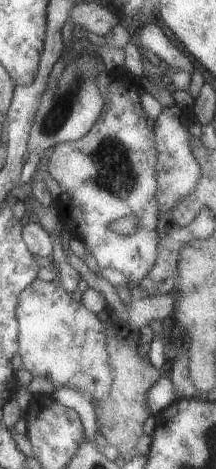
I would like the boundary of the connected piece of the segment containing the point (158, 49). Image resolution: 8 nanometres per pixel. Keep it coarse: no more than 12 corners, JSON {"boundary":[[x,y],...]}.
{"boundary":[[155,21],[138,32],[140,46],[167,68],[194,71]]}

